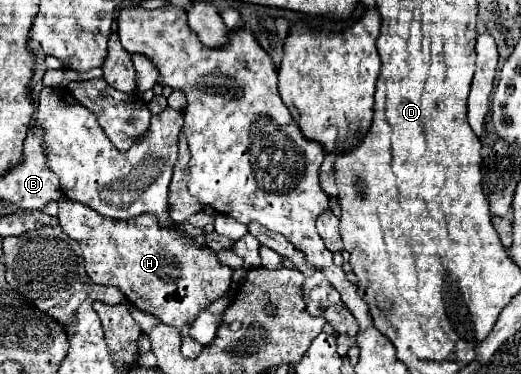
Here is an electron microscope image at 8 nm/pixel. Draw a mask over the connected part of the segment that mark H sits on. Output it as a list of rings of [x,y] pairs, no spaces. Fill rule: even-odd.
[[[65,196],[57,204],[59,226],[81,246],[89,278],[97,284],[117,286],[135,308],[155,314],[163,324],[181,330],[187,322],[195,320],[205,306],[227,294],[231,270],[217,260],[217,254],[211,248],[203,248],[195,244],[193,238],[185,236],[181,224],[169,230],[149,214],[113,220]],[[179,278],[187,278],[181,290]]]

